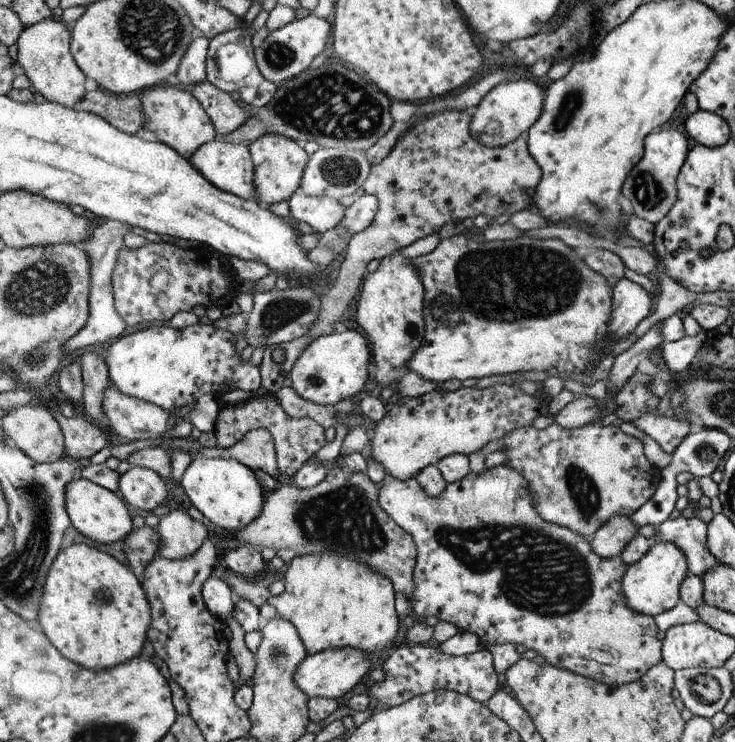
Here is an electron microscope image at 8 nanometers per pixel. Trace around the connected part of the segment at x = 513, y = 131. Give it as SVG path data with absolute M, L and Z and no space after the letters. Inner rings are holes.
M528 78L498 84L475 108L471 119L471 133L487 147L504 147L521 135L525 136L543 112L544 90L543 86Z

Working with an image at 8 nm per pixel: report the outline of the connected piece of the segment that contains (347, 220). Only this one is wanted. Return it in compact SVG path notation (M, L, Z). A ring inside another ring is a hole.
M360 193L345 208L343 218L338 226L350 235L354 235L371 226L377 213L378 202L376 198Z

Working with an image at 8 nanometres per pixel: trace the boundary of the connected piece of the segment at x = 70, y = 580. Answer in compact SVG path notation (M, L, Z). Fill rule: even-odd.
M84 542L72 544L69 548L64 548L47 574L37 615L37 627L51 640L56 650L67 658L72 658L72 662L88 668L112 668L130 658L141 656L144 634L151 627L150 608L146 594L136 578L132 572L128 574L128 568L124 564L106 552L96 550Z

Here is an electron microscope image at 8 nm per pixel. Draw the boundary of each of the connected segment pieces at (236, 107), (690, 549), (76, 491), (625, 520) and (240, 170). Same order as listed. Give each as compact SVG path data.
M209 81L202 82L194 87L189 87L191 94L199 100L204 111L209 115L210 121L214 126L214 129L219 134L224 136L235 132L241 125L244 125L249 117L255 114L254 108L252 111L242 108L236 100L232 100L231 94L219 90L216 86L213 86Z
M696 516L666 520L656 527L652 542L674 544L684 554L688 572L700 578L718 564L708 547L707 524Z
M78 478L78 480L69 483L65 498L72 526L96 544L110 545L115 542L124 542L133 532L132 518L130 518L126 504L120 500L119 495L106 488L100 487L87 479Z
M615 515L590 538L591 550L602 559L621 557L624 548L637 536L639 528L629 520L629 517Z
M214 140L200 146L192 154L190 162L194 168L219 190L234 194L244 199L255 200L255 187L253 186L254 168L247 146L229 141Z

